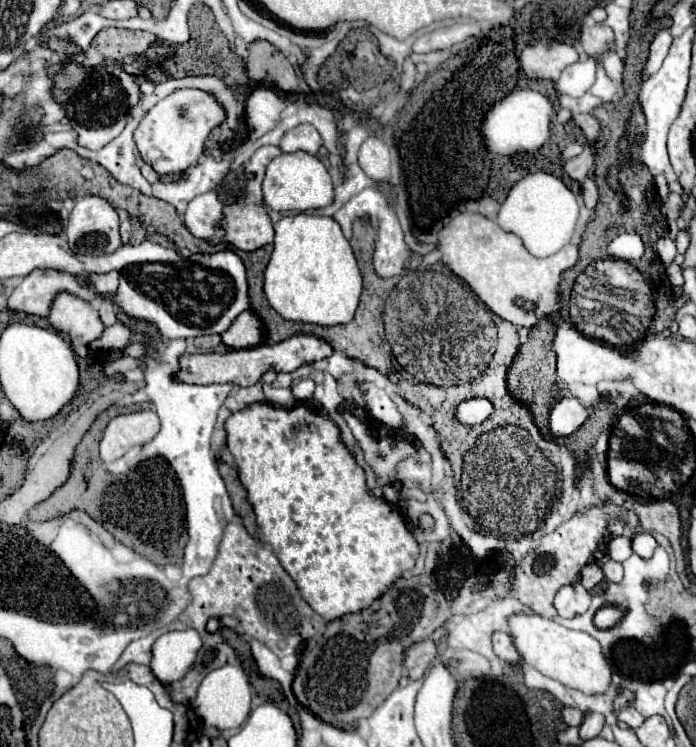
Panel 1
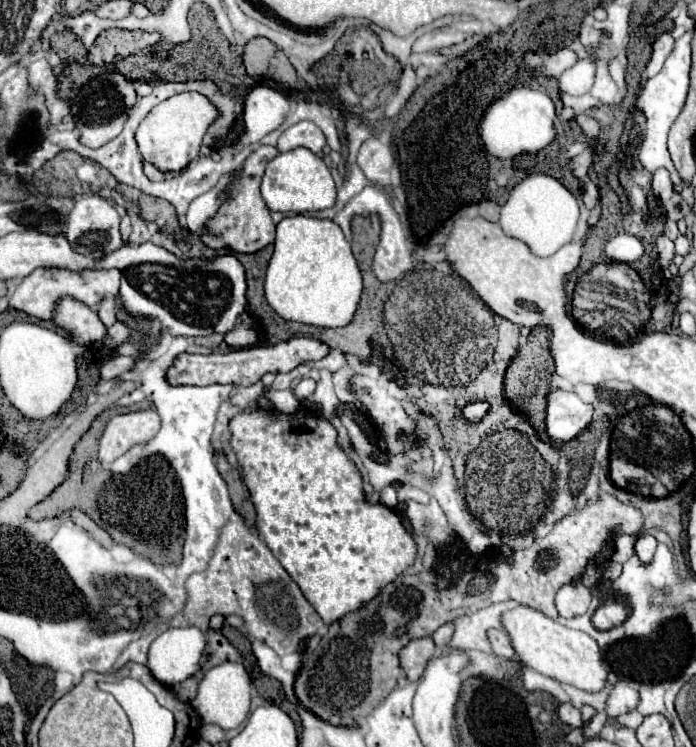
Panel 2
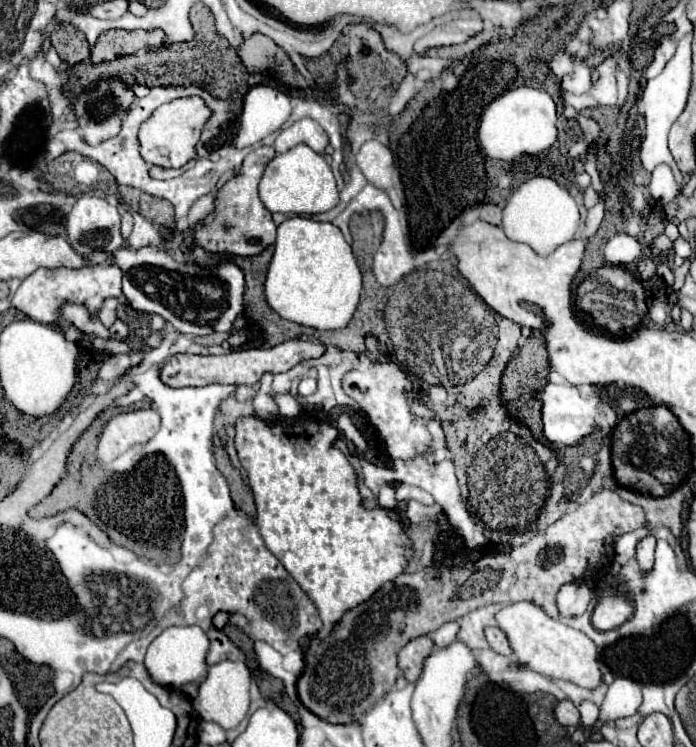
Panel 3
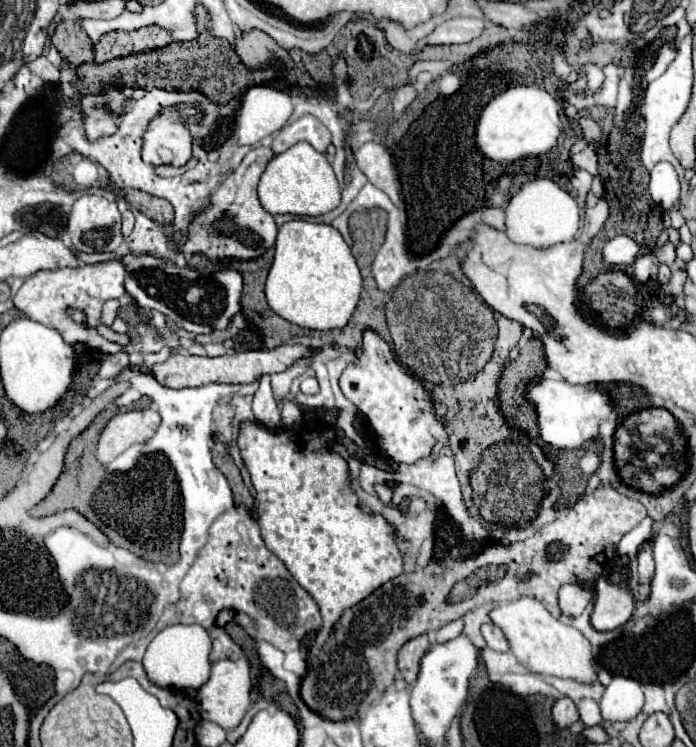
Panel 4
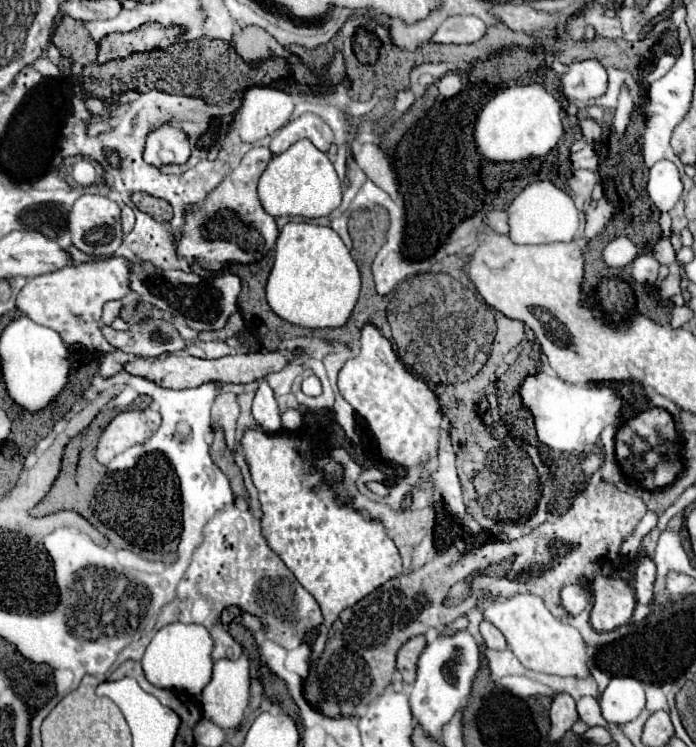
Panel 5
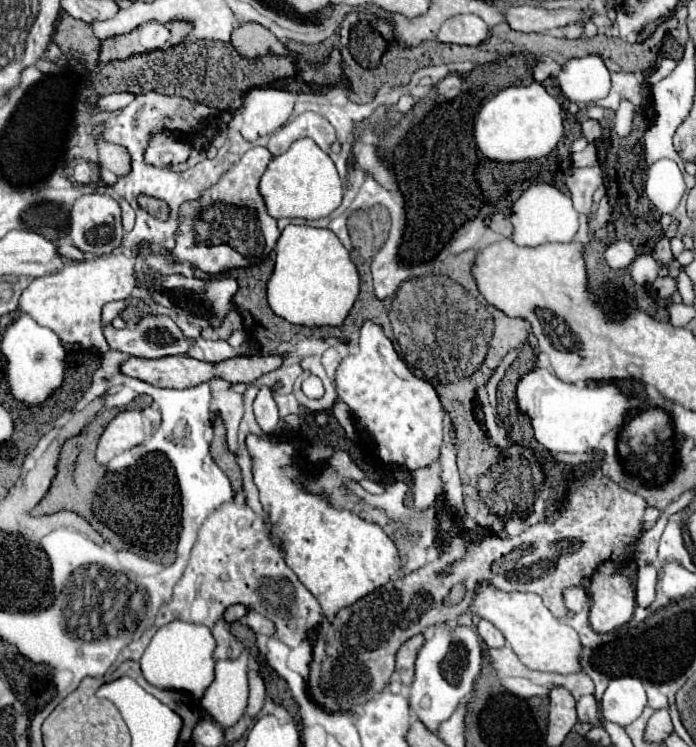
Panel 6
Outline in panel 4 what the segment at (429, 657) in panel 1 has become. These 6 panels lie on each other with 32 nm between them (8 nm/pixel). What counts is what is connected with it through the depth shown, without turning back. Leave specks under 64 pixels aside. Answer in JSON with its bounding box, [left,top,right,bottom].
[398,636,430,684]

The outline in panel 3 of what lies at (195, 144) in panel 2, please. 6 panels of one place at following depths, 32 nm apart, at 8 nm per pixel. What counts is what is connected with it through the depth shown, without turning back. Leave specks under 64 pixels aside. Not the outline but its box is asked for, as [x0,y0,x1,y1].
[140,98,210,168]

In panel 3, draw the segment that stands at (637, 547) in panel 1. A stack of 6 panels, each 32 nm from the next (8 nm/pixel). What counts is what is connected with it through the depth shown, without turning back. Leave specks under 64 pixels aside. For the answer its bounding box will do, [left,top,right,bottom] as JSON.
[638,536,656,572]

